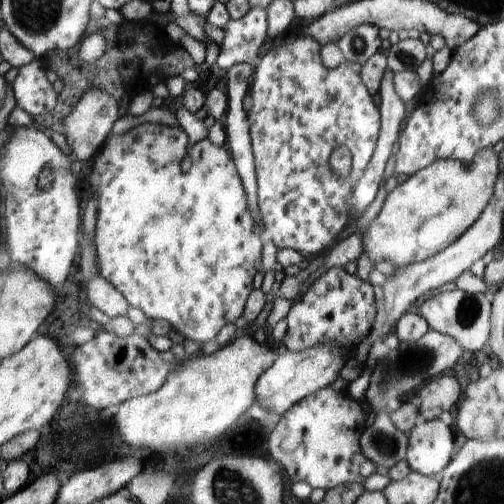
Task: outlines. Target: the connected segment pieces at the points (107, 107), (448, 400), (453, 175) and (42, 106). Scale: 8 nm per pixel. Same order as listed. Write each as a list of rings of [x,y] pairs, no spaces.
[[[92,90],[82,98],[82,102],[76,106],[76,110],[66,118],[67,142],[74,150],[74,159],[79,159],[82,163],[92,160],[98,152],[104,150],[104,144],[110,139],[110,132],[114,124],[122,118],[118,102],[108,92],[102,90]]]
[[[440,376],[432,378],[432,381],[418,391],[421,399],[418,408],[419,419],[433,420],[440,418],[442,412],[452,412],[452,408],[457,406],[462,396],[462,388],[456,382],[456,378],[450,376]]]
[[[484,148],[475,159],[460,161],[457,159],[439,159],[427,168],[422,168],[415,175],[398,184],[390,194],[387,194],[382,208],[377,213],[370,228],[368,228],[366,242],[366,252],[370,254],[370,260],[376,262],[378,266],[384,266],[390,271],[398,266],[406,266],[418,260],[432,259],[432,256],[439,255],[444,248],[451,247],[467,233],[468,228],[479,220],[488,204],[495,197],[495,183],[500,175],[499,154],[494,148]]]
[[[42,59],[19,69],[13,86],[17,105],[32,118],[51,114],[60,104],[60,93],[46,76]]]

